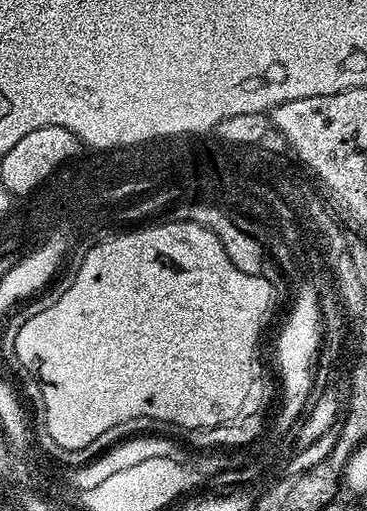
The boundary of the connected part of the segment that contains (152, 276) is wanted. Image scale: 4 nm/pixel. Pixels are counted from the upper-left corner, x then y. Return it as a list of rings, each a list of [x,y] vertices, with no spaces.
[[[153,222],[141,231],[129,229],[124,232],[121,239],[90,249],[90,253],[86,253],[86,261],[82,261],[75,268],[77,271],[76,276],[75,271],[71,276],[72,284],[68,288],[65,286],[49,307],[34,312],[16,331],[16,363],[21,368],[25,367],[40,382],[45,427],[64,453],[80,451],[83,447],[90,446],[95,439],[96,442],[103,440],[106,429],[120,428],[122,421],[131,419],[157,419],[189,430],[199,430],[203,428],[203,423],[228,425],[232,415],[238,414],[238,405],[246,400],[246,380],[254,373],[255,367],[252,366],[256,363],[256,346],[260,343],[260,330],[263,329],[264,318],[272,307],[272,283],[264,275],[242,273],[242,269],[238,269],[238,265],[234,265],[234,261],[226,257],[222,241],[218,241],[218,237],[210,229],[197,223],[171,222]]]

